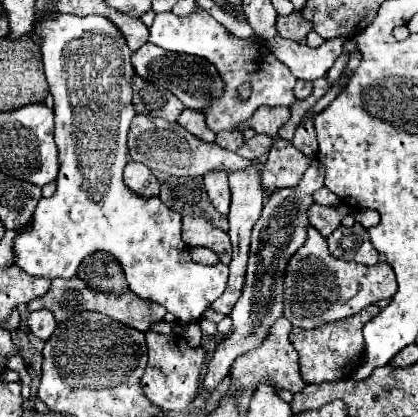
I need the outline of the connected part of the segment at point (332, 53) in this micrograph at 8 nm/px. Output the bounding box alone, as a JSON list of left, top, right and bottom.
[267,36,347,80]

